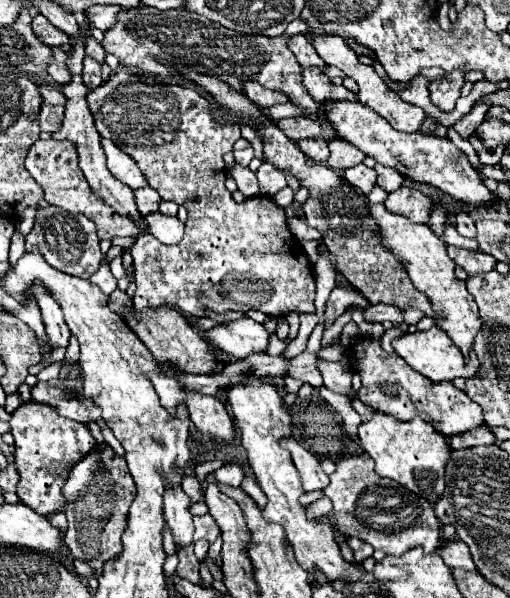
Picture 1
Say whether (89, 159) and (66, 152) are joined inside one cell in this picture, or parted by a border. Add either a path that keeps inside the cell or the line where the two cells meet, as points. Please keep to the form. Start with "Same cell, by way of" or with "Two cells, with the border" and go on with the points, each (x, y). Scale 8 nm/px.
Two cells, with the border (53, 137), (75, 143), (79, 156), (79, 165), (90, 188), (112, 206), (118, 214), (139, 222)

